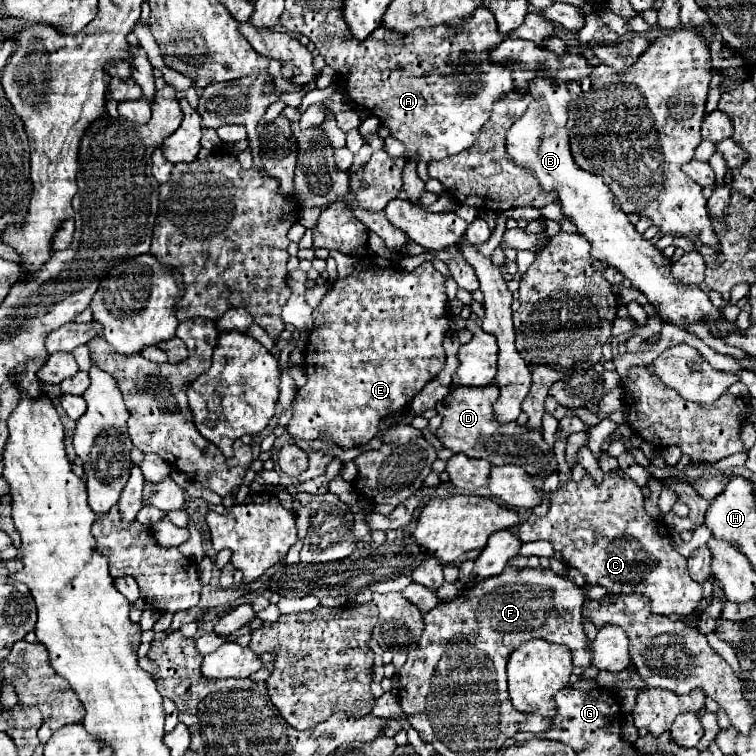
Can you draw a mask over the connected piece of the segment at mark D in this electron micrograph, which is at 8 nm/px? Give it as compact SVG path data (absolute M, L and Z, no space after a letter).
M487 385L479 389L467 387L451 387L447 397L435 405L437 415L443 417L443 423L437 429L437 439L451 449L453 453L463 453L473 459L487 459L493 465L513 463L523 467L529 475L547 477L551 471L559 471L553 451L549 451L543 435L529 431L527 427L519 427L517 423L499 425L491 413L491 403L497 399L497 387Z

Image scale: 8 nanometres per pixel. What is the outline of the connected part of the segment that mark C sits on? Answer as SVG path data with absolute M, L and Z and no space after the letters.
M623 469L603 473L601 483L595 483L589 473L585 473L581 481L569 477L549 493L547 515L529 515L529 519L519 525L519 537L523 537L523 541L549 541L553 549L563 555L563 563L575 567L589 585L601 585L609 593L645 595L651 601L651 611L657 615L687 615L697 609L697 603L703 599L703 589L689 577L687 559L673 549L665 525L661 527L643 511L643 499L639 485Z

